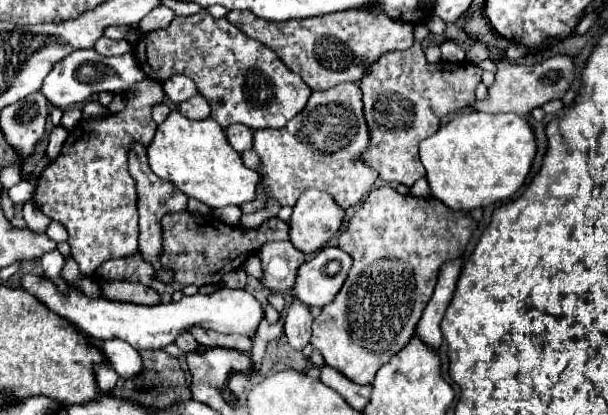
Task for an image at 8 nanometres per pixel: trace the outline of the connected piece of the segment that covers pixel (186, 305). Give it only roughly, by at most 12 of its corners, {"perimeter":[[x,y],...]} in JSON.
{"perimeter":[[221,286],[209,296],[137,306],[23,288],[99,340],[161,350],[193,326],[255,336],[261,304]]}

